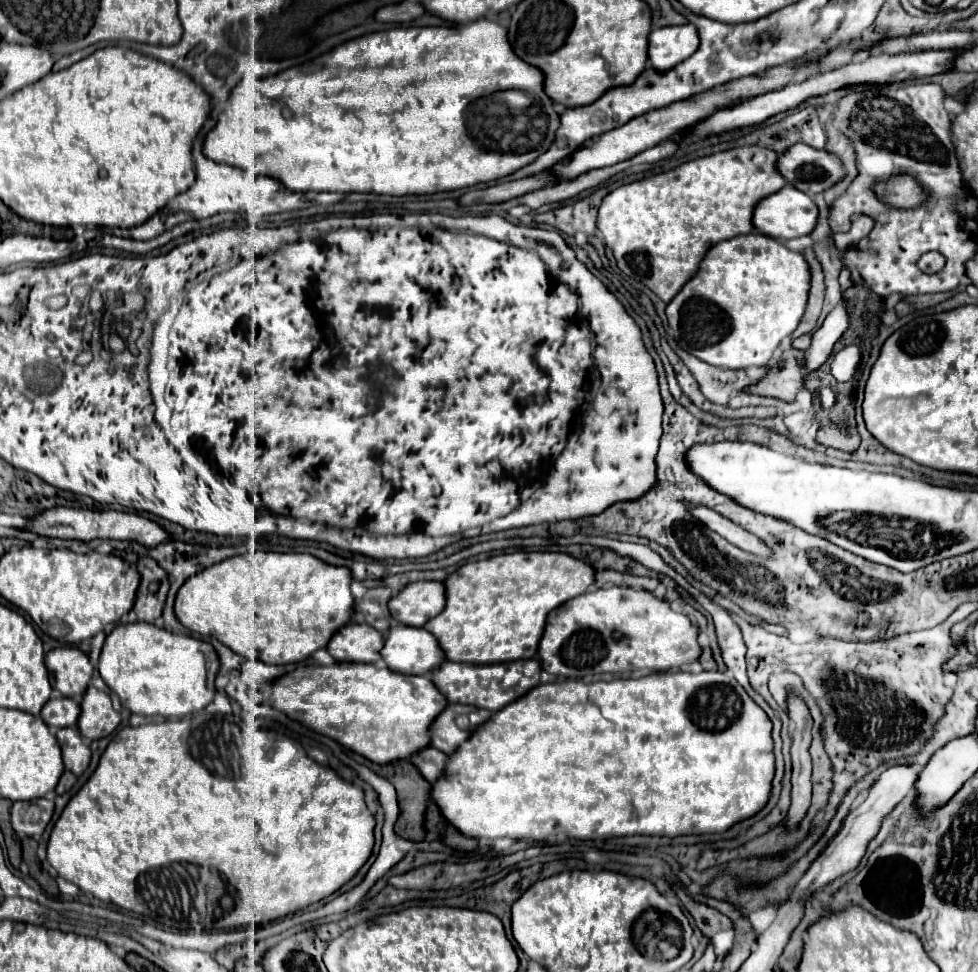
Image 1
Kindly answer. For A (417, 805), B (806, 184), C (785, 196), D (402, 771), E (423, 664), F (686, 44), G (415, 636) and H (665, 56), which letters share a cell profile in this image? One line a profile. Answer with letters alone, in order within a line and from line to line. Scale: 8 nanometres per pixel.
A D
B
C
E G
F H

